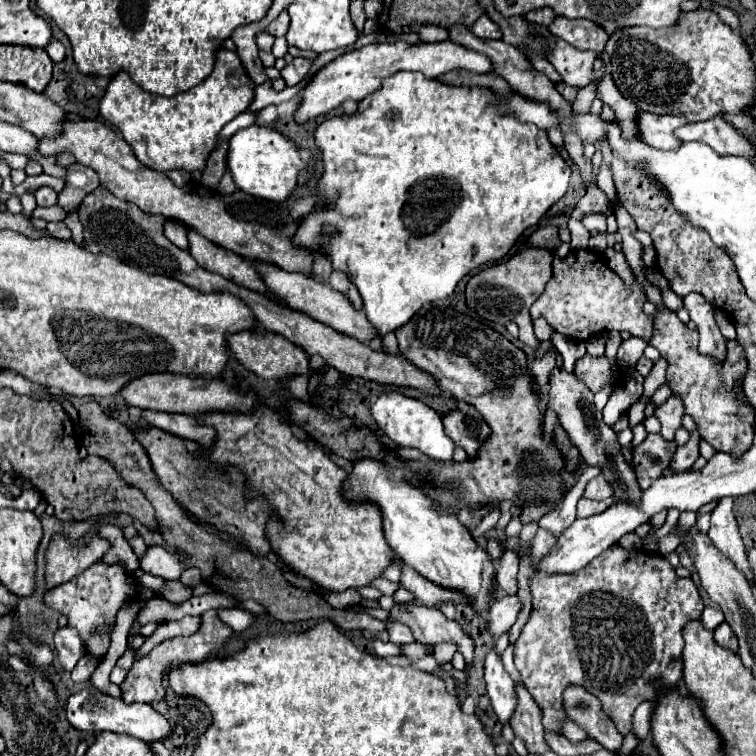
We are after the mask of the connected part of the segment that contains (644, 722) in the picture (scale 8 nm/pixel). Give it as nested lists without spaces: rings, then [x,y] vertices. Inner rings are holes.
[[[650,700],[650,702],[642,702],[634,712],[634,728],[632,728],[632,732],[640,740],[644,740],[650,734],[650,718],[652,718],[654,710],[656,710],[656,702]]]

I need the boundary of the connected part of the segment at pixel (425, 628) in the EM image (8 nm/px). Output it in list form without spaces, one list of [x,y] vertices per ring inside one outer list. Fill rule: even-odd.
[[[408,604],[406,610],[392,608],[392,620],[398,620],[412,628],[414,640],[420,644],[438,644],[438,642],[454,642],[458,652],[464,656],[466,666],[474,660],[474,640],[460,628],[458,622],[444,618],[444,614],[436,608],[424,608],[422,604]]]

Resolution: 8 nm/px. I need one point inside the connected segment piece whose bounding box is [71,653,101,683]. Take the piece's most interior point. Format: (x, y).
(84, 668)

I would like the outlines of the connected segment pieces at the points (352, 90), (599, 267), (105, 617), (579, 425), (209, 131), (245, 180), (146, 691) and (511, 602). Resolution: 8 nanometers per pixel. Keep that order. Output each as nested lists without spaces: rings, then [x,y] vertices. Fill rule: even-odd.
[[[404,40],[398,42],[384,42],[384,44],[368,44],[360,50],[346,52],[338,56],[334,62],[324,66],[304,88],[304,98],[296,110],[296,122],[306,122],[310,118],[316,118],[320,114],[328,114],[336,106],[340,106],[346,100],[360,102],[364,96],[376,92],[382,88],[382,80],[390,78],[392,74],[406,70],[406,72],[422,72],[428,78],[438,78],[450,70],[470,70],[476,74],[486,74],[494,68],[492,60],[488,60],[484,54],[474,52],[470,48],[464,48],[460,44],[454,44],[450,40],[444,42],[418,42],[408,44]]]
[[[578,250],[578,256],[572,252],[564,260],[554,256],[554,274],[546,284],[544,294],[532,304],[532,318],[546,318],[552,330],[572,338],[588,340],[590,334],[628,331],[632,336],[644,338],[646,342],[652,336],[652,318],[644,314],[642,306],[646,302],[644,288],[634,282],[626,286],[624,280],[606,266],[606,258],[596,250]]]
[[[96,562],[90,568],[86,568],[80,576],[72,578],[70,582],[64,582],[56,588],[52,588],[46,594],[46,604],[54,610],[58,610],[60,614],[68,616],[68,626],[76,628],[80,632],[80,636],[84,638],[88,652],[94,656],[106,656],[108,646],[110,646],[110,636],[108,634],[96,634],[94,630],[100,626],[110,626],[116,618],[116,612],[130,600],[134,600],[136,594],[136,582],[126,574],[124,568],[120,568],[120,564],[104,564],[104,562]]]
[[[556,366],[550,372],[548,408],[552,408],[558,414],[562,428],[568,432],[572,444],[580,450],[588,466],[602,466],[602,474],[608,478],[608,482],[614,488],[614,498],[626,502],[638,502],[642,490],[636,484],[634,470],[626,464],[622,456],[622,446],[618,444],[614,430],[602,422],[602,412],[596,410],[594,394],[590,392],[590,388],[574,372],[566,372],[564,366]]]
[[[218,50],[212,74],[198,86],[172,98],[154,96],[154,100],[146,100],[146,92],[134,84],[126,72],[116,74],[100,100],[100,114],[108,124],[122,132],[124,140],[132,146],[136,158],[144,166],[158,172],[202,172],[208,156],[216,148],[220,130],[250,106],[254,100],[254,88],[256,84],[246,74],[238,54]]]
[[[250,126],[244,130],[238,130],[230,138],[230,150],[228,150],[228,170],[234,176],[234,182],[240,190],[244,190],[250,196],[282,202],[286,200],[292,190],[298,184],[298,174],[304,170],[304,160],[300,158],[300,152],[292,140],[276,132],[268,126]]]
[[[208,610],[202,614],[202,626],[198,632],[194,632],[192,636],[176,636],[176,638],[170,638],[170,640],[164,640],[162,644],[158,644],[148,656],[144,656],[142,660],[138,660],[128,678],[124,680],[124,684],[120,686],[122,688],[122,698],[124,702],[132,704],[132,702],[156,702],[156,700],[164,700],[166,692],[162,688],[162,674],[174,666],[174,664],[200,664],[204,662],[206,658],[212,658],[212,656],[218,656],[226,638],[232,636],[232,628],[226,626],[224,622],[220,622],[220,618],[216,616],[216,610]]]
[[[506,594],[506,596],[500,596],[500,598],[490,606],[490,612],[488,612],[488,616],[490,616],[488,630],[490,630],[496,638],[498,638],[500,634],[506,634],[506,632],[514,626],[520,610],[522,610],[522,604],[520,604],[520,598],[518,598],[518,596],[508,596],[508,594]]]

